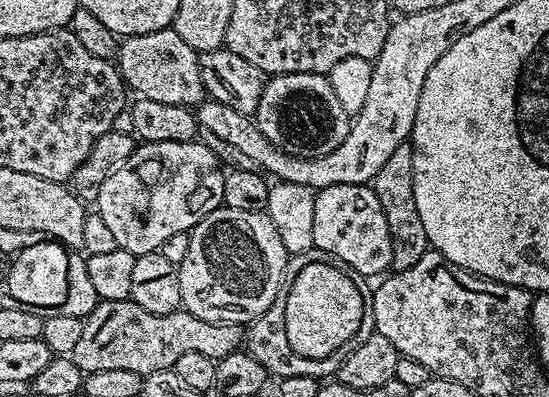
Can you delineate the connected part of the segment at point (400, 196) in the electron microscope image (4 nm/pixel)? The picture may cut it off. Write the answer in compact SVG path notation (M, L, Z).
M405 143L386 159L382 171L370 182L370 188L378 195L378 203L382 203L382 215L386 215L386 227L390 227L392 240L391 268L399 271L406 267L414 267L422 255L429 252L430 246L426 227L422 224L422 215L418 215L418 203L414 203L414 159L411 144Z

